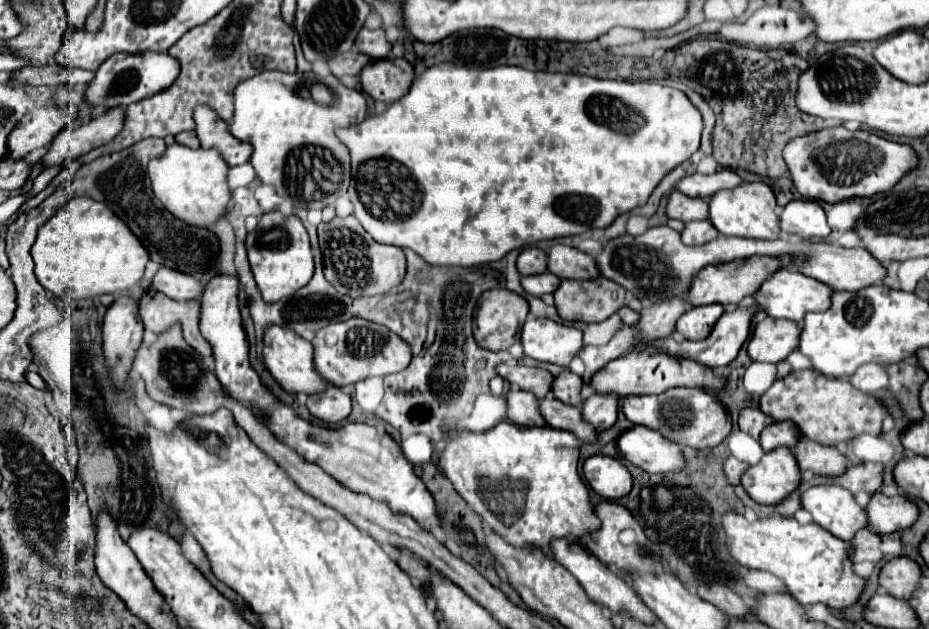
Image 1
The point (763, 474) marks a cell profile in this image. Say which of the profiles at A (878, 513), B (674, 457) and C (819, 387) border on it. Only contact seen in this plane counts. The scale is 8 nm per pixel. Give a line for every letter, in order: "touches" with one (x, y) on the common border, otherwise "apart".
A: apart
B: apart
C: apart

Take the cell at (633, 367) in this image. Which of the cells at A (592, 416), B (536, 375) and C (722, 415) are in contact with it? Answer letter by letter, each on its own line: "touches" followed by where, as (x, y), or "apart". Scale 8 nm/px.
A: touches (605, 393)
B: apart
C: touches (669, 389)

